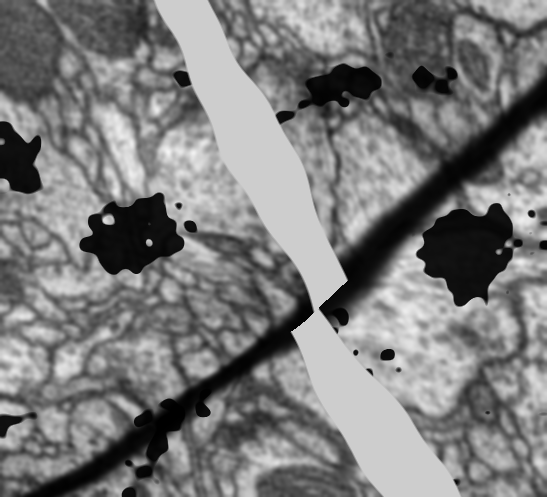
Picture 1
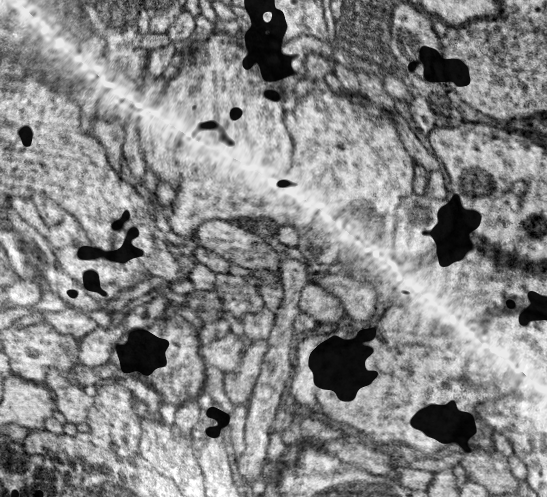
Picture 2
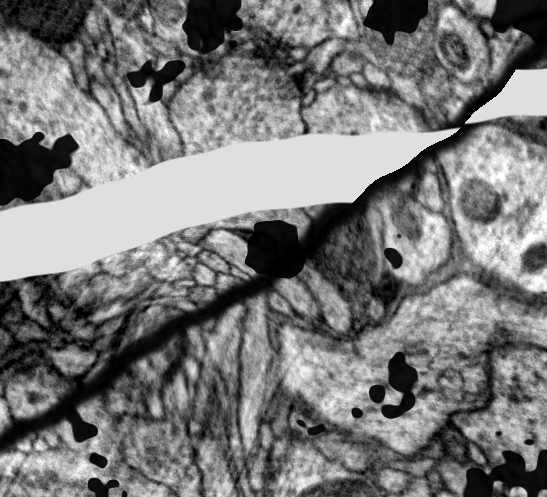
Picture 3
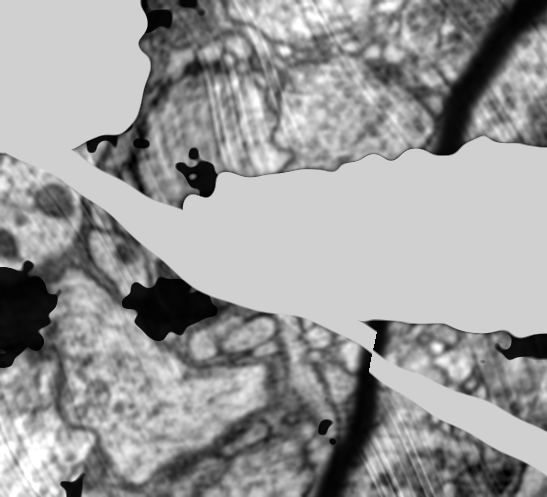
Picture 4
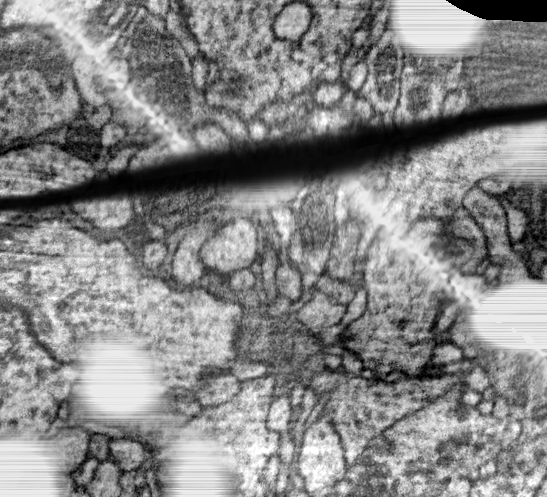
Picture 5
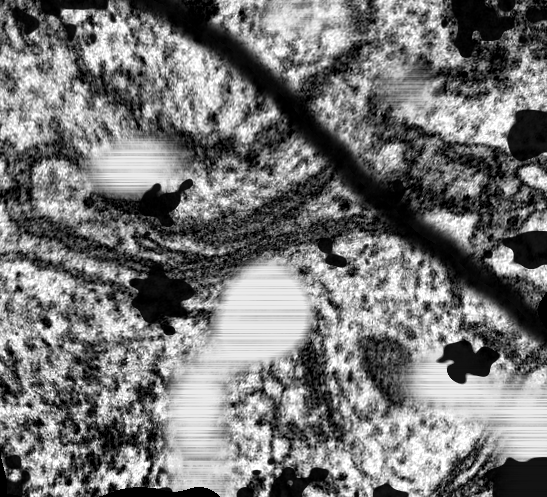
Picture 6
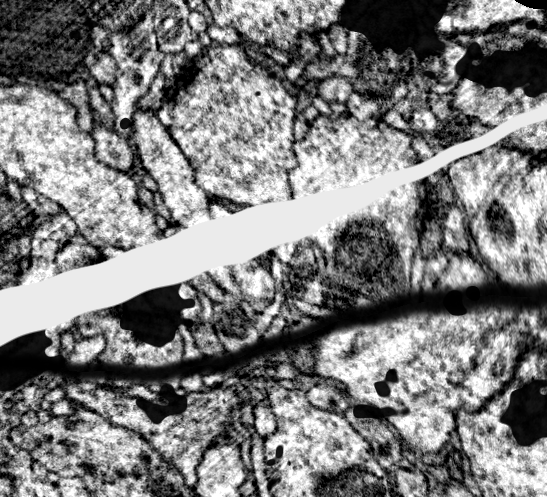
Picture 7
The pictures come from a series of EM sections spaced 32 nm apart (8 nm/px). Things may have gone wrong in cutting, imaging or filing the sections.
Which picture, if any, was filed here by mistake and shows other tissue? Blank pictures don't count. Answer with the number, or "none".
6

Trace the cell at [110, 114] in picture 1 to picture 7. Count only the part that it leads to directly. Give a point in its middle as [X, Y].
[187, 201]

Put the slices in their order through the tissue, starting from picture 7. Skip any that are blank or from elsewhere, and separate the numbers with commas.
7, 5, 4, 3, 2, 1

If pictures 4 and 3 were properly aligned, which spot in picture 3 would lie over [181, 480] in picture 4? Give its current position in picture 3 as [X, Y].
[357, 449]

